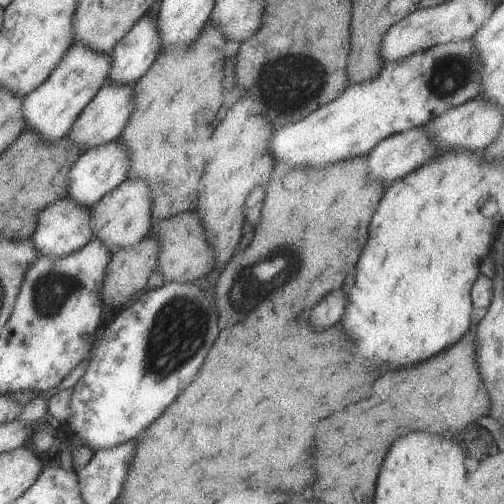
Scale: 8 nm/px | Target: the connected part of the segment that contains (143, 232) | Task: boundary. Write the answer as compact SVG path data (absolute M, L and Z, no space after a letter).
M124 180L115 190L108 192L89 213L93 237L106 244L110 254L126 250L142 242L154 226L152 218L152 196L150 186L144 180Z

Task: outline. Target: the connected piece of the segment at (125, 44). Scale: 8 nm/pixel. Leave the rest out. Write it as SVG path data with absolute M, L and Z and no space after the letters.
M142 16L112 50L108 81L134 85L154 64L162 51L157 16Z

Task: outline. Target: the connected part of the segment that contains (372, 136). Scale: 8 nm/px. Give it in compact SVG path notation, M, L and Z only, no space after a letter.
M472 39L443 43L410 54L410 57L406 56L402 60L387 62L376 78L366 80L362 84L349 84L342 95L312 112L310 116L306 116L300 122L276 129L268 144L270 154L274 156L275 163L286 162L294 168L316 168L367 156L382 140L427 124L433 117L444 115L450 108L458 107L477 97L482 88L478 80L480 70L482 62L478 62L478 54L474 54Z

